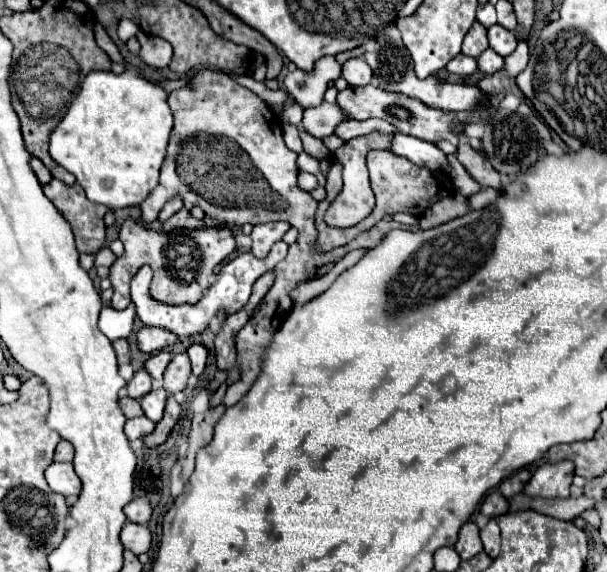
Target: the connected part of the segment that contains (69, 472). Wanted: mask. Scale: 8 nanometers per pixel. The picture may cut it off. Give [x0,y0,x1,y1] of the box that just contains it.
[45,462,81,502]

